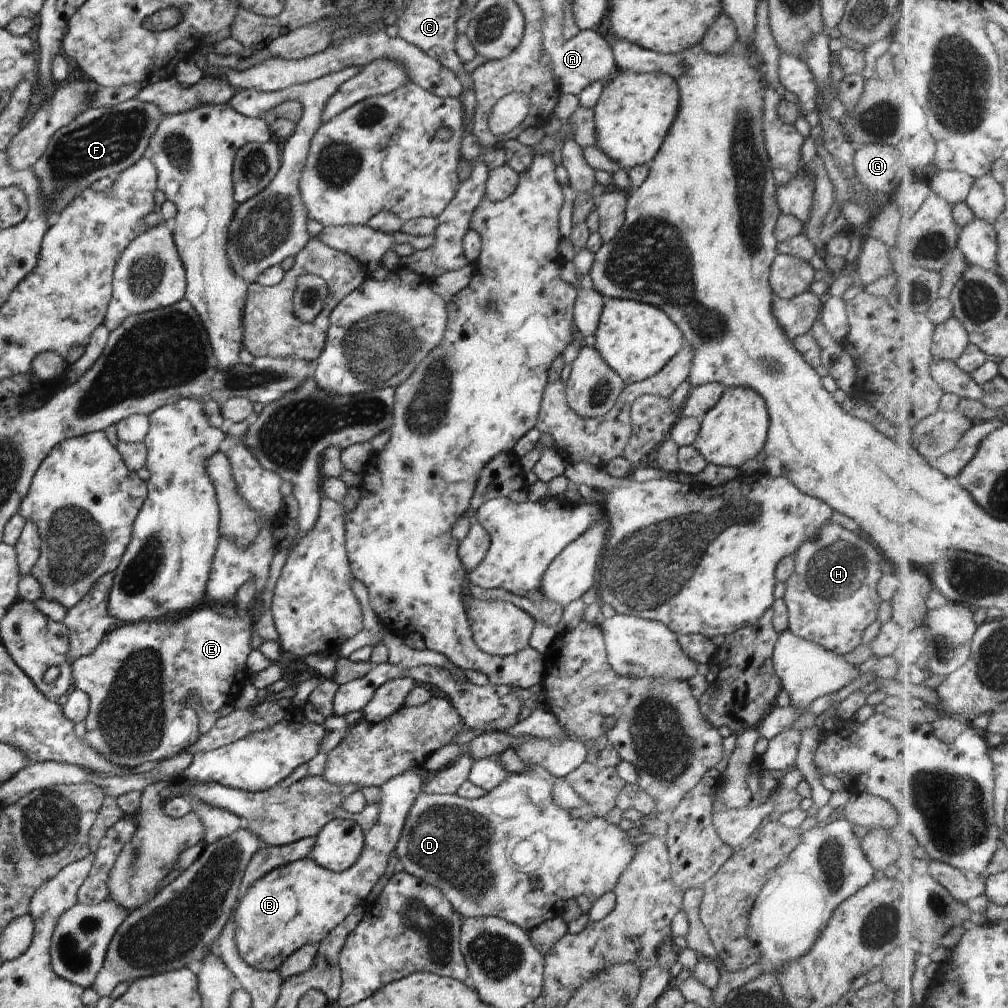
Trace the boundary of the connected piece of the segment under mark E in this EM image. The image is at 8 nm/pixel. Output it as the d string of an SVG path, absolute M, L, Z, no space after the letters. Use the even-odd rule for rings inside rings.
M202 606L199 609L188 612L186 615L176 616L174 619L156 619L137 623L125 623L123 626L118 626L108 631L92 654L77 658L71 662L72 688L77 688L89 696L89 711L83 722L86 727L86 734L82 738L83 741L90 748L98 751L98 754L101 754L105 759L108 759L115 765L129 769L134 769L139 764L144 764L144 762L160 762L185 751L200 736L199 718L196 711L188 702L189 697L196 698L198 700L197 704L201 704L206 710L212 713L220 710L224 705L233 704L242 688L250 684L247 656L253 649L250 646L250 637L253 630L254 622L252 622L250 614L243 619L239 618L239 616L229 619L228 617L216 614L212 609L206 608L206 606Z

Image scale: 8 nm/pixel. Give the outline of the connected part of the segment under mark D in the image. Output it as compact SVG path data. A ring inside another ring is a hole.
M528 765L522 766L520 772L512 771L508 772L506 778L500 785L495 786L491 791L477 799L463 799L458 795L427 795L426 793L420 793L416 797L414 804L411 806L409 813L407 814L404 826L402 827L399 841L397 842L395 850L398 853L398 858L403 864L403 870L408 874L423 880L426 884L436 887L442 891L445 899L450 902L455 913L458 913L462 918L474 917L498 917L504 919L506 922L519 926L522 930L530 933L542 922L550 920L555 916L561 916L564 912L564 904L570 900L570 898L576 898L580 894L584 894L590 900L599 899L603 894L612 892L618 879L622 876L622 873L627 869L627 866L632 862L633 856L638 844L632 843L632 837L628 836L626 831L623 831L613 823L608 822L604 817L595 816L592 820L584 821L580 817L572 818L569 812L558 806L552 798L552 787L554 781L557 778L542 765ZM522 840L530 840L532 844L538 840L538 852L536 852L536 860L532 866L526 866L526 868L520 868L520 866L514 866L510 862L510 852L514 850L514 846Z

